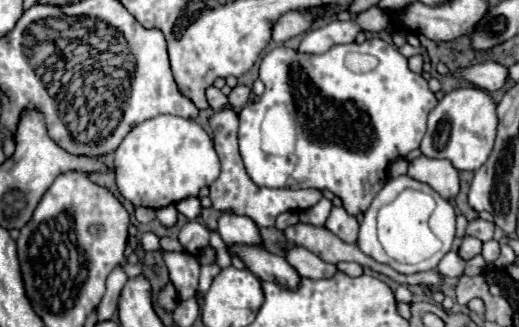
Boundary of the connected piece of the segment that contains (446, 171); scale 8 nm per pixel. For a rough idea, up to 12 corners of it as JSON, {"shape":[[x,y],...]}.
{"shape":[[418,156],[408,176],[446,200],[458,194],[458,170],[450,160]]}

